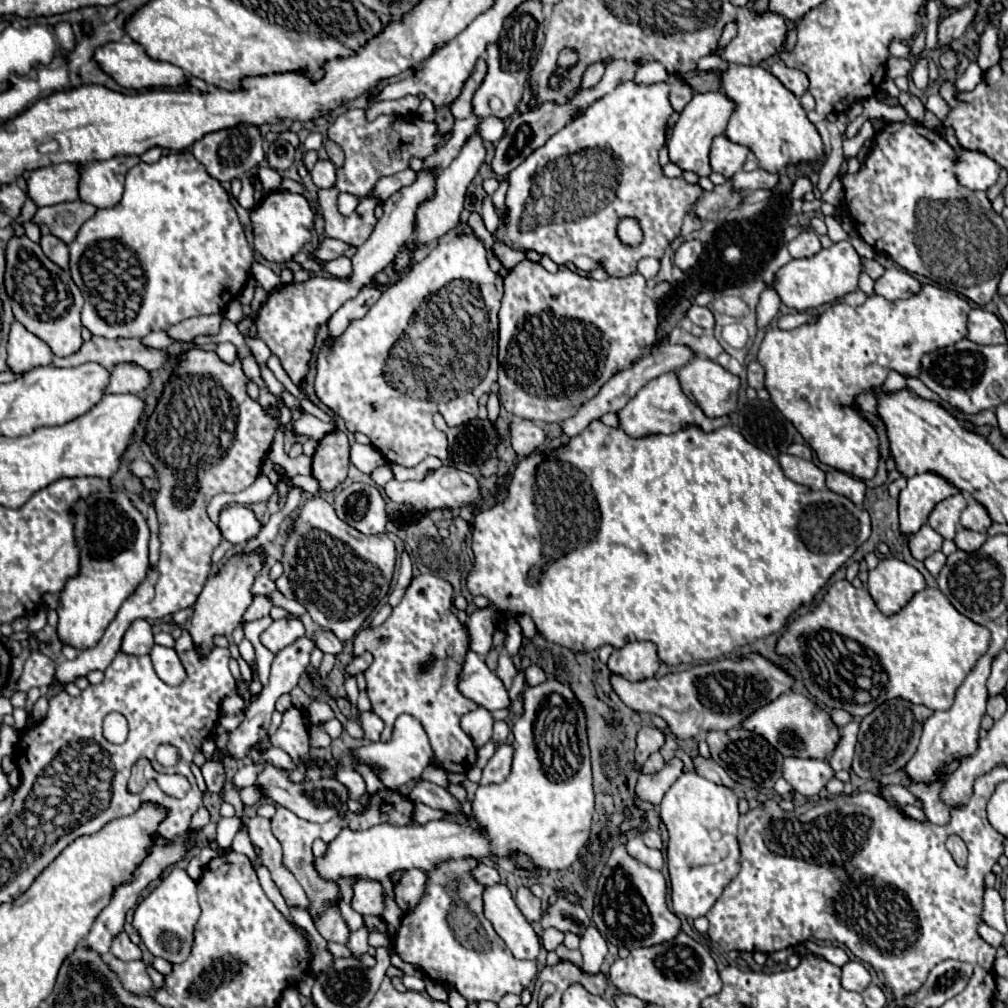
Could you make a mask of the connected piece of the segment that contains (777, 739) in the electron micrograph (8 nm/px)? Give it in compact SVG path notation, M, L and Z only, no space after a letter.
M782 693L778 699L770 701L768 705L756 709L750 717L742 723L744 729L762 735L770 745L774 745L784 757L812 757L812 759L826 759L834 751L840 735L838 727L830 721L830 715L814 705L810 699L798 693Z

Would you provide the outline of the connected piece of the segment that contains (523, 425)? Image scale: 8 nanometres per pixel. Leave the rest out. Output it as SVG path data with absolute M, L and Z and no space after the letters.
M514 419L510 423L510 439L518 457L528 457L544 443L544 431L530 419Z

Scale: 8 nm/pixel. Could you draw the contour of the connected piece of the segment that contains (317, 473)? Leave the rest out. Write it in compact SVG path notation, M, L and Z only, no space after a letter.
M336 429L320 439L312 457L312 475L320 481L322 491L334 491L348 475L348 437Z

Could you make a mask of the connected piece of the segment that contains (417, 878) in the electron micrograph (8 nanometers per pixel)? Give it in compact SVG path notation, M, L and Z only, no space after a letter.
M410 869L408 885L400 885L400 889L394 889L396 903L404 913L412 911L418 905L418 901L426 893L426 883L428 883L428 873L420 871L420 869Z

